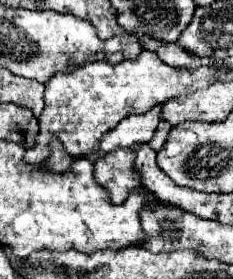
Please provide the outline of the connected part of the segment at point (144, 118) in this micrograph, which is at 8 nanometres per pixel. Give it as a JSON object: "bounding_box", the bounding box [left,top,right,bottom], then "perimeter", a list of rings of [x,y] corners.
{"bounding_box":[88,107,160,159],"perimeter":[[[154,107],[152,111],[144,115],[130,115],[118,123],[116,129],[108,131],[104,139],[100,141],[100,151],[94,155],[88,155],[88,159],[98,159],[98,155],[110,153],[118,147],[132,147],[134,143],[148,143],[160,123],[158,119],[160,107]]]}

